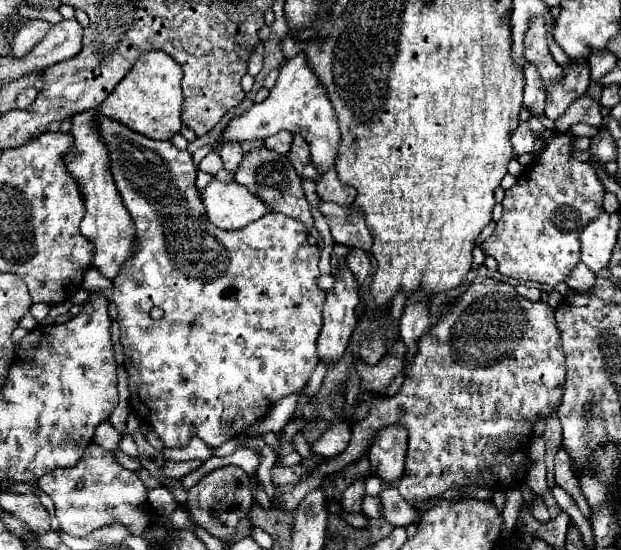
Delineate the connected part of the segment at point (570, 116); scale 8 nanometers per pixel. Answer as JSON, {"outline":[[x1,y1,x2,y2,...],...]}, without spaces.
{"outline":[[582,95,580,99,576,99,562,117,556,122,556,129,563,133,572,125,584,122,600,127,602,121,602,111,600,111,600,103,594,101,590,95]]}

